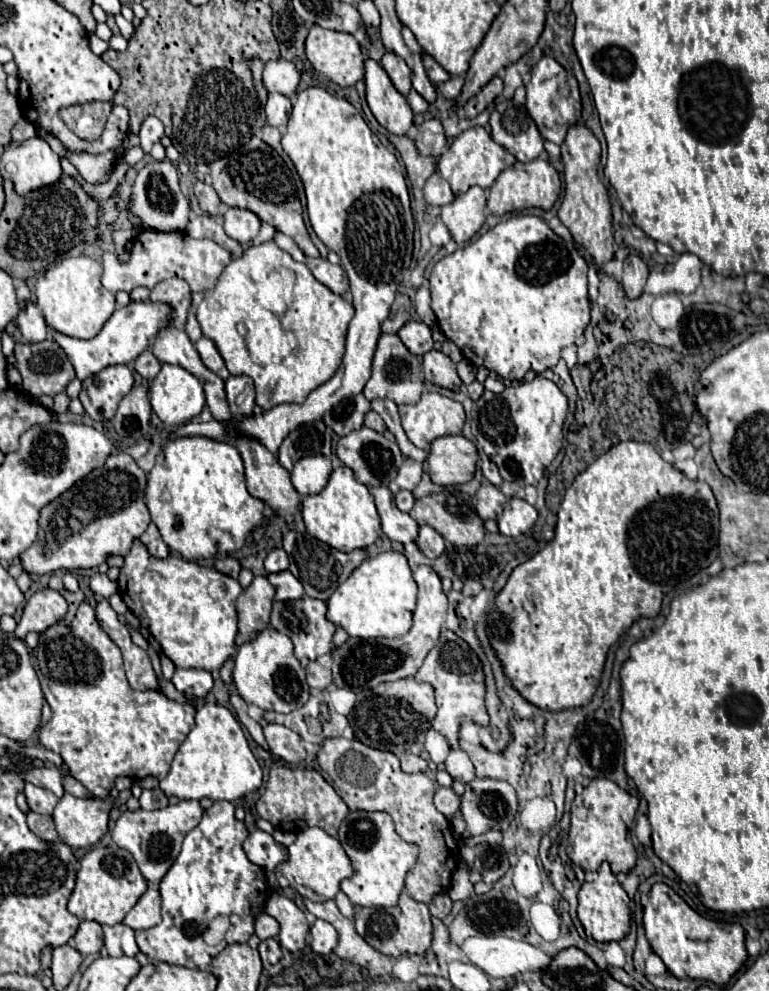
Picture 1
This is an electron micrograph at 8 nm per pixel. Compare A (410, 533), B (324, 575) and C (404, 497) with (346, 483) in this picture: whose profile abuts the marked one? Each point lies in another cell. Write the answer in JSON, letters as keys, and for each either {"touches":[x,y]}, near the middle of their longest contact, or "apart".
{"A":{"touches":[376,511]},"B":{"touches":[334,547]},"C":"apart"}

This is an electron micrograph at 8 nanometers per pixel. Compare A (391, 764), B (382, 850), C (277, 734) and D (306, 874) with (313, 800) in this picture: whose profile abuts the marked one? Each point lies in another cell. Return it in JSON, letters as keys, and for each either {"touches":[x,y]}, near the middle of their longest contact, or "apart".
{"A":{"touches":[333,788]},"B":{"touches":[340,823]},"C":{"touches":[284,762]},"D":{"touches":[318,827]}}

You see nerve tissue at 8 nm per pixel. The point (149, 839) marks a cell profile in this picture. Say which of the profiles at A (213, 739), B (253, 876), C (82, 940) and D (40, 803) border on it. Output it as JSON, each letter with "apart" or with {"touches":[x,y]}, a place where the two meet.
{"A":{"touches":[190,799]},"B":{"touches":[180,847]},"C":"apart","D":"apart"}

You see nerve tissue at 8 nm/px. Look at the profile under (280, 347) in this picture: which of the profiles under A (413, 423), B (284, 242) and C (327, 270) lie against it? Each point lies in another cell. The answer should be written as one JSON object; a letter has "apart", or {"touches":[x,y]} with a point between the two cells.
{"A":"apart","B":{"touches":[289,253]},"C":{"touches":[324,284]}}

